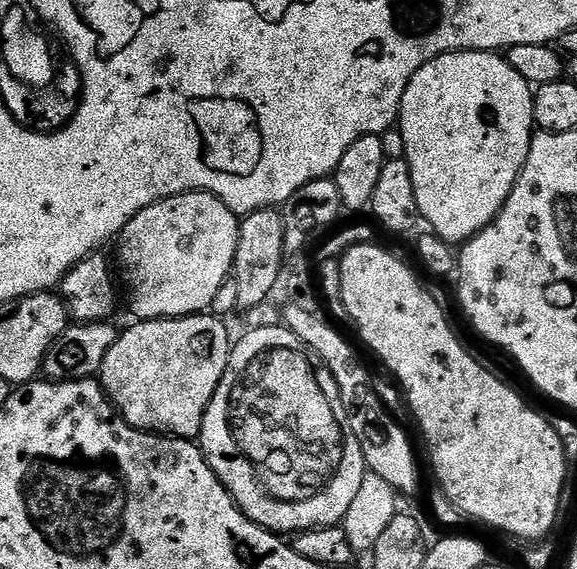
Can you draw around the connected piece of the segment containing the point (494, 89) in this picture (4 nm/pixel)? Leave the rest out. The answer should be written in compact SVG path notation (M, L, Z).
M462 51L459 53L444 53L439 55L435 59L431 59L423 67L419 67L419 71L415 71L415 75L411 79L411 83L407 83L407 91L403 91L403 99L401 100L401 112L399 114L399 128L403 135L403 147L405 148L405 161L411 167L411 183L415 183L415 203L417 204L417 212L420 220L425 221L430 230L436 233L437 236L442 237L444 241L450 243L464 243L470 241L473 236L479 231L483 231L488 227L492 221L494 221L499 215L499 211L507 203L507 199L511 195L511 191L515 187L515 183L519 179L519 175L523 171L523 167L527 163L527 155L531 151L531 143L533 142L533 134L535 132L535 126L533 124L533 94L535 92L534 86L527 83L527 79L523 79L523 75L519 75L519 71L515 71L515 67L511 67L511 63L504 56L498 55L493 51Z

